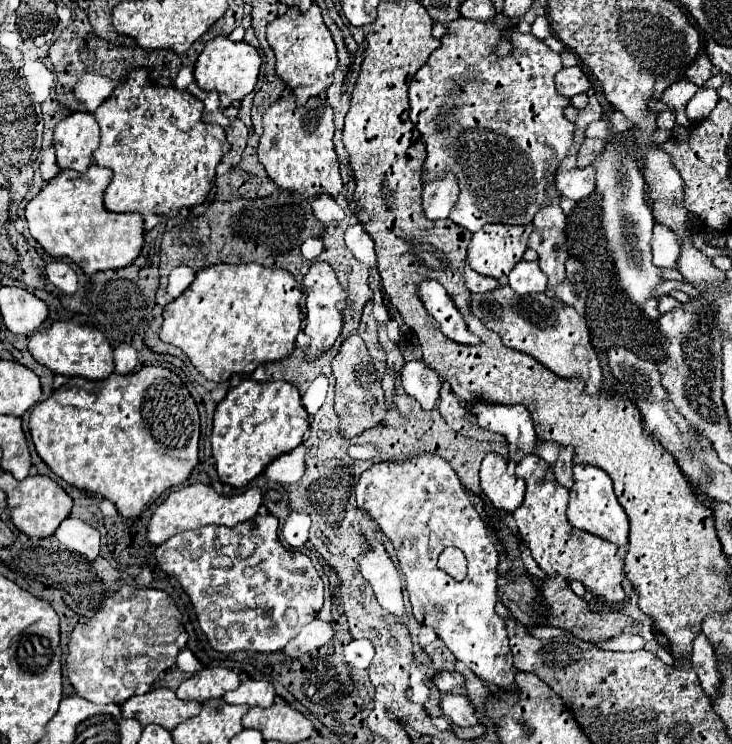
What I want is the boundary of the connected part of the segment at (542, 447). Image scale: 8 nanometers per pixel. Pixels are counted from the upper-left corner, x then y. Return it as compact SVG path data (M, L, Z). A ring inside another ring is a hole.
M539 441L537 443L537 455L541 457L541 459L545 459L551 467L555 465L555 459L557 459L557 451L559 451L559 443L547 443L547 441Z

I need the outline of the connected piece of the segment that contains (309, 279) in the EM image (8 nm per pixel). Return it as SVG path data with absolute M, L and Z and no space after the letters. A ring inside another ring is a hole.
M311 263L309 271L303 275L303 289L307 293L307 321L305 321L305 335L309 335L309 345L305 347L305 359L307 361L315 361L317 357L321 357L323 353L327 353L335 339L341 333L341 311L337 309L339 301L347 301L347 293L343 291L343 287L337 281L335 271L327 265L327 263Z

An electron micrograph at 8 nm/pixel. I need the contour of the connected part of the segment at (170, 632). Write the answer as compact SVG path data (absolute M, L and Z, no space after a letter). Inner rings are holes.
M121 587L107 599L105 609L75 627L71 635L66 665L75 693L93 703L123 705L129 697L147 691L163 671L175 665L179 633L181 613L165 591Z

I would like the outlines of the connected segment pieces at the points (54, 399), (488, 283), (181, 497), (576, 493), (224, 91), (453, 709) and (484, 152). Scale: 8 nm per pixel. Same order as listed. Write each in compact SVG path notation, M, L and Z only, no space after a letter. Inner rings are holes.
M143 367L129 375L111 373L101 381L71 377L67 385L33 407L29 431L35 451L57 477L113 501L123 517L139 517L165 489L183 483L197 465L199 455L197 405L181 379L165 367Z
M465 265L465 269L463 269L463 283L471 293L487 293L487 291L493 291L495 287L499 287L497 279L485 277L485 275L473 271L469 265Z
M193 483L193 485L187 485L183 489L177 489L173 491L157 509L155 513L151 515L151 521L147 525L147 539L153 543L153 545L161 545L165 543L167 539L171 539L173 535L177 533L183 533L183 531L191 531L191 529L199 529L203 525L225 525L225 527L235 527L243 521L249 521L251 517L257 515L257 509L261 507L261 491L257 487L253 489L247 489L245 493L241 495L233 495L233 497L225 497L225 495L219 495L213 487L209 485L203 485L203 483Z
M573 465L573 487L569 489L569 505L567 505L567 519L573 527L583 529L587 533L599 535L617 547L627 547L627 535L629 535L629 521L625 511L621 509L615 493L613 493L613 481L611 477L593 465Z
M215 37L201 51L201 55L195 63L195 69L193 69L193 77L201 89L205 89L205 91L217 89L217 93L221 97L219 107L225 109L233 101L241 101L245 95L249 95L255 89L259 67L261 67L261 57L255 47L251 47L249 43L243 43L243 41L235 43L227 37Z
M443 695L441 703L439 703L439 709L455 725L471 727L471 725L479 723L479 719L475 715L475 709L465 695Z
M459 17L449 23L441 37L441 47L427 59L427 63L413 75L409 85L411 121L421 133L425 143L427 159L423 163L423 183L453 171L459 181L459 199L451 209L451 221L469 229L479 231L487 223L505 225L529 225L541 207L549 205L547 193L553 187L555 171L567 157L573 145L573 123L565 119L565 109L571 99L557 93L553 77L561 71L559 53L551 51L541 39L523 35L515 27L503 27L495 21L475 21ZM503 33L509 33L513 45L511 55L495 55L495 47ZM443 115L443 127L437 129L437 119Z

